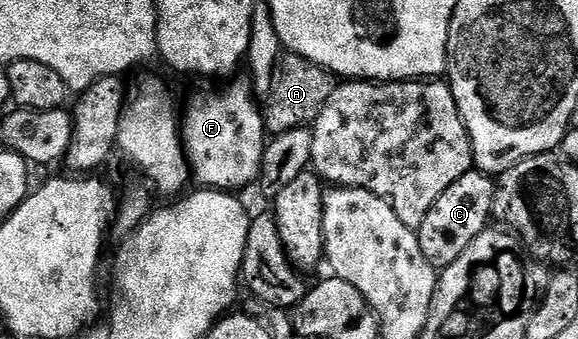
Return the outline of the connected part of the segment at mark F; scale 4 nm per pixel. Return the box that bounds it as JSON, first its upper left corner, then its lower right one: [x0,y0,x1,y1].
[181,80,268,191]

